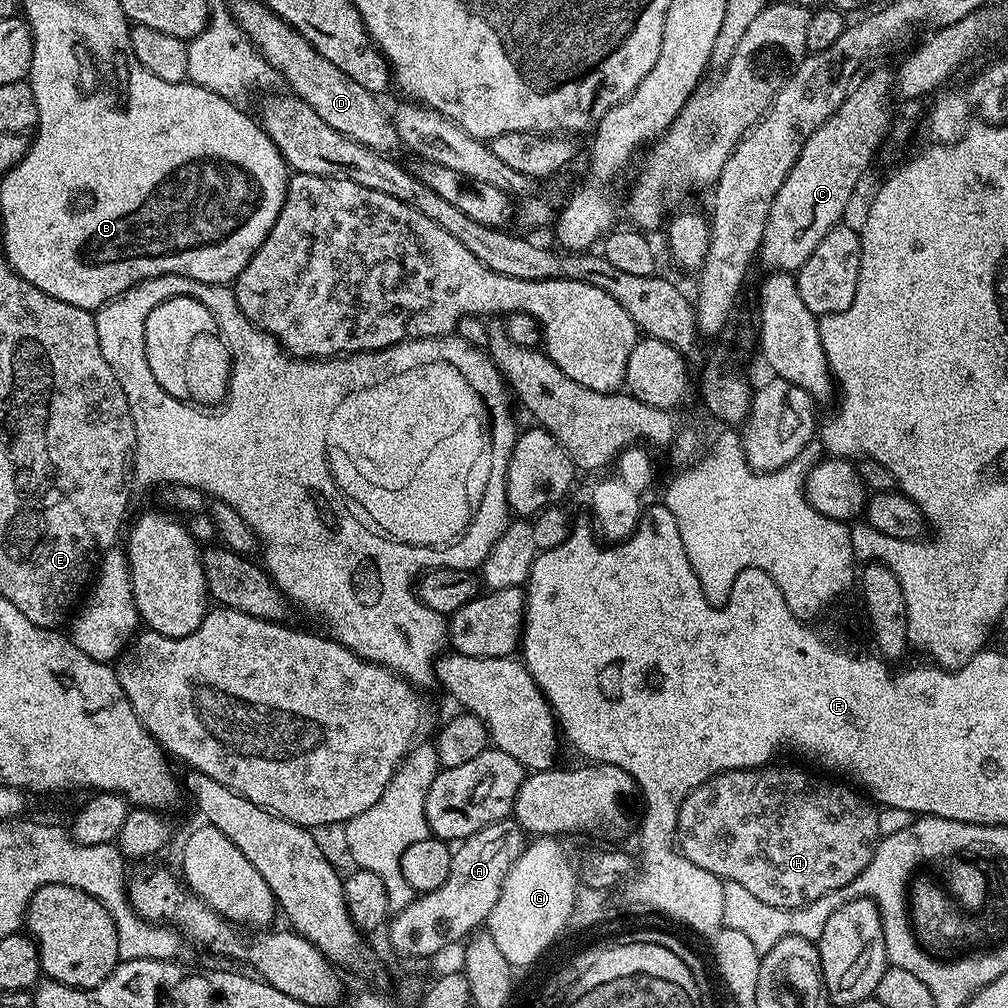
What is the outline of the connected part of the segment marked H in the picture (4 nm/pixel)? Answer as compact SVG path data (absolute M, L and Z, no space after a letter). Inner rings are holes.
M772 767L743 768L711 776L682 802L674 840L680 855L701 873L746 886L746 890L750 890L758 902L766 902L766 906L801 908L803 904L852 884L854 878L866 870L882 839L878 830L878 811L847 783L831 784L800 768Z

